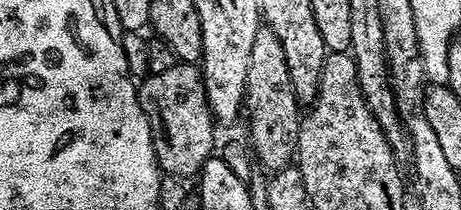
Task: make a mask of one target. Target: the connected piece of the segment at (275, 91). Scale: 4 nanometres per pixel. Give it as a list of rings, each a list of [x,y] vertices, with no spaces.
[[[261,24],[257,36],[253,38],[253,50],[249,50],[249,74],[247,75],[247,91],[245,93],[245,118],[251,126],[250,151],[254,159],[264,164],[268,173],[280,172],[282,168],[292,163],[299,143],[299,122],[301,119],[301,105],[295,99],[293,82],[289,78],[289,66],[285,62],[285,50],[281,50],[281,41],[277,34],[273,34],[271,27]]]

